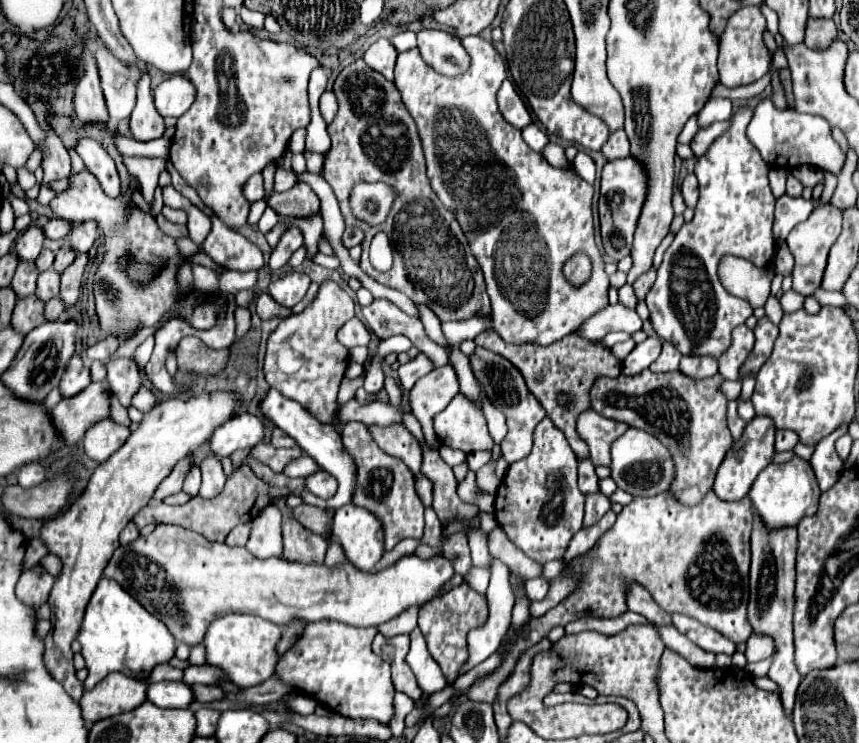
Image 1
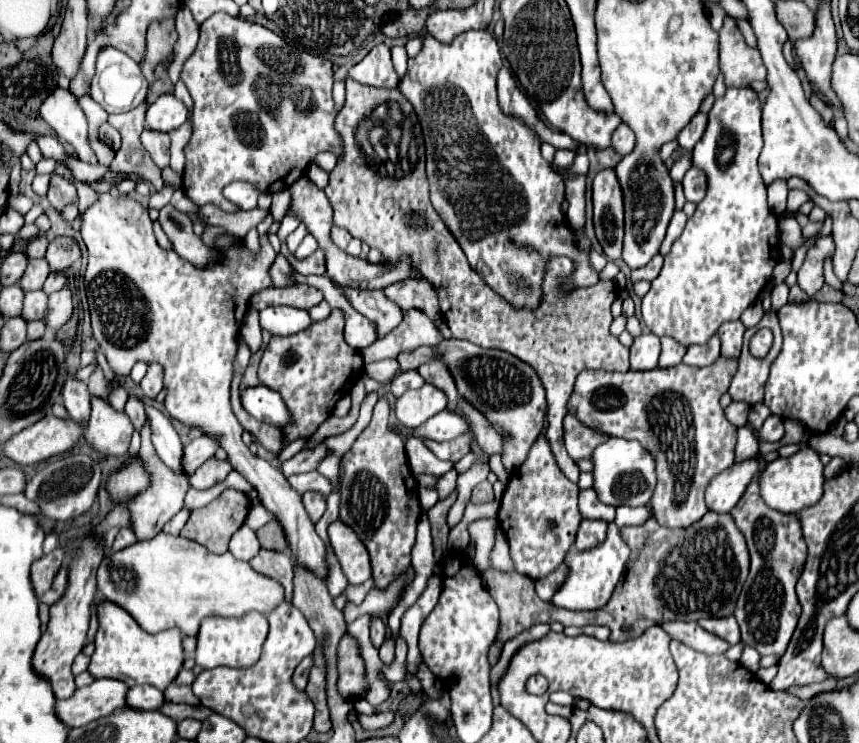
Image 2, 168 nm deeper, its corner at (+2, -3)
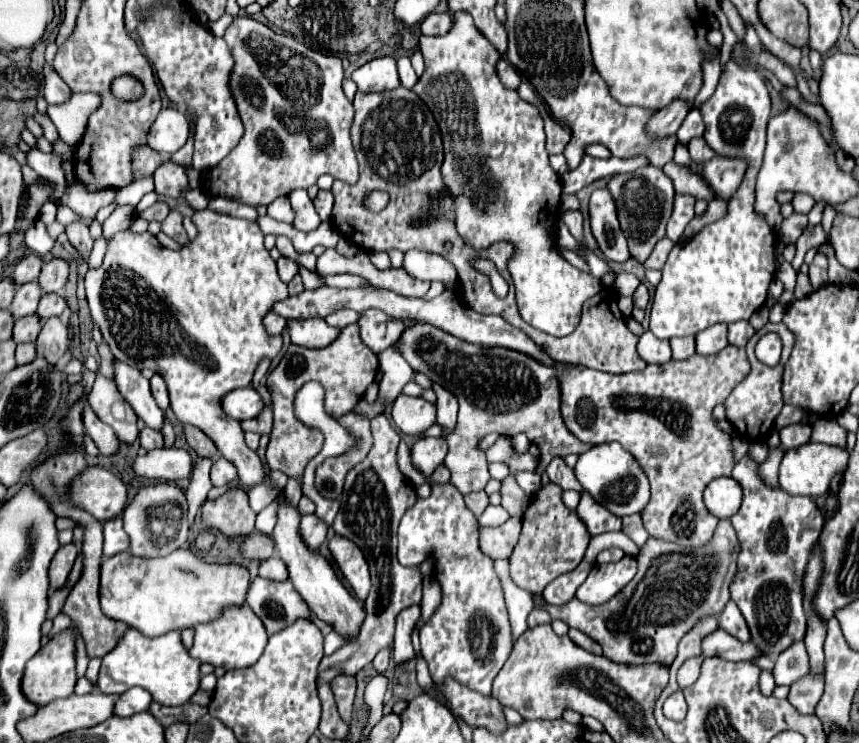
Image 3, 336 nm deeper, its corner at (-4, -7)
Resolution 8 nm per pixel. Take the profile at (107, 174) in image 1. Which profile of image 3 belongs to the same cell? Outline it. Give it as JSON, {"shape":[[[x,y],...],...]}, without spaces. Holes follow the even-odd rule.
{"shape":[[[45,63],[45,67],[43,67],[43,85],[45,85],[47,103],[63,103],[71,97],[69,87],[65,85],[65,81],[55,73],[55,69],[49,63]]]}

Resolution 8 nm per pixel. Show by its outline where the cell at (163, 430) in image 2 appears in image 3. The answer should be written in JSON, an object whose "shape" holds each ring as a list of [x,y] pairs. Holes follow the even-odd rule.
{"shape":[[[113,359],[113,381],[117,383],[117,389],[123,399],[137,413],[137,417],[143,419],[147,427],[159,431],[163,427],[163,411],[155,403],[149,389],[149,381],[141,375],[141,371],[119,359]]]}

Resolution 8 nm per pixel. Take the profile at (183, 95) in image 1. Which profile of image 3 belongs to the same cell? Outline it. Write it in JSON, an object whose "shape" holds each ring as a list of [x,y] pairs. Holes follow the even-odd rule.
{"shape":[[[169,107],[169,109],[161,109],[159,117],[151,125],[147,135],[147,145],[157,153],[173,155],[185,145],[187,139],[189,139],[187,115]]]}

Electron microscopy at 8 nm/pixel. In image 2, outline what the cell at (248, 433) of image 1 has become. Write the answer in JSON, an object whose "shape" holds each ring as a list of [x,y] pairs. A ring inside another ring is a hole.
{"shape":[[[203,435],[195,441],[191,441],[189,445],[185,445],[185,455],[183,455],[183,463],[185,463],[185,471],[191,475],[205,459],[213,457],[217,447],[221,447],[217,443],[217,439],[209,437],[209,435]]]}

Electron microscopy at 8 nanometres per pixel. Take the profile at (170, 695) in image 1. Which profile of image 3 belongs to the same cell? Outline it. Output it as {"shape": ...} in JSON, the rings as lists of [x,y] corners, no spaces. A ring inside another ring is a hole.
{"shape":[[[127,689],[127,693],[121,693],[119,701],[115,703],[115,715],[129,717],[147,711],[149,705],[151,705],[151,695],[145,693],[145,689]]]}

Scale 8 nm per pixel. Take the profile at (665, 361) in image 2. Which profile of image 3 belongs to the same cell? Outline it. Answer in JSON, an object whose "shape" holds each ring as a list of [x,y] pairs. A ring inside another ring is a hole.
{"shape":[[[675,337],[671,339],[673,359],[683,361],[695,353],[695,337]]]}

